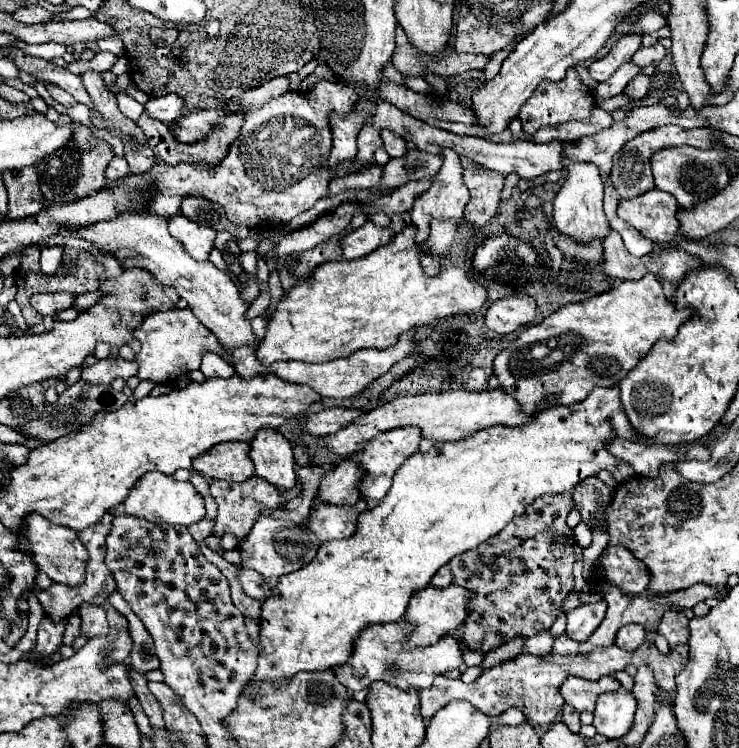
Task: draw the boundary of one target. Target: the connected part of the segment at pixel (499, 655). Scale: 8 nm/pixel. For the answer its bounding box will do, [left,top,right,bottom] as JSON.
[481,638,525,670]

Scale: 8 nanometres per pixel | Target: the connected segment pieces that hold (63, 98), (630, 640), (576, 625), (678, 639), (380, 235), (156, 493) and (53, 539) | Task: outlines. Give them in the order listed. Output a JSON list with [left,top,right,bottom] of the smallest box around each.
[[45,84,77,108],[615,624,645,650],[565,600,607,642],[657,610,689,648],[343,222,393,260],[123,472,205,526],[25,514,87,586]]

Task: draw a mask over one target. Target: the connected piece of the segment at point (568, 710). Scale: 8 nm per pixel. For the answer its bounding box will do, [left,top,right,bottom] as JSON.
[563,704,581,732]

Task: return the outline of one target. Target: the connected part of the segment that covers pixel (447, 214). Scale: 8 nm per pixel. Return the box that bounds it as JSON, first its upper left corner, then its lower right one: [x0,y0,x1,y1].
[411,152,469,244]

